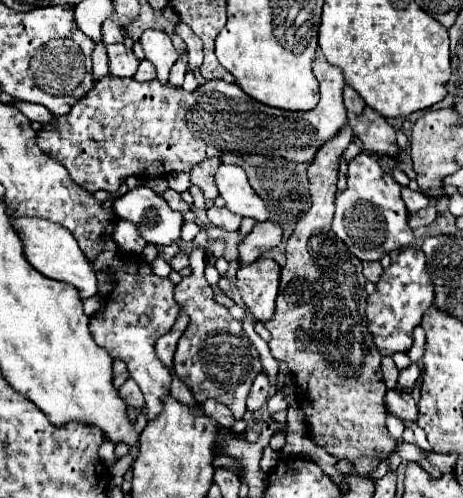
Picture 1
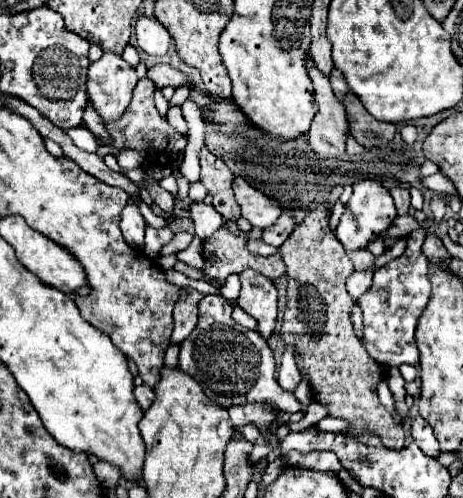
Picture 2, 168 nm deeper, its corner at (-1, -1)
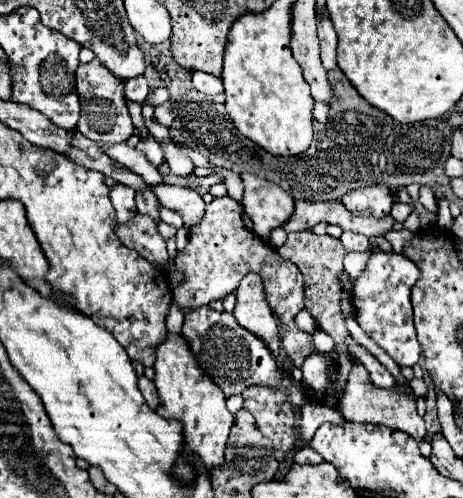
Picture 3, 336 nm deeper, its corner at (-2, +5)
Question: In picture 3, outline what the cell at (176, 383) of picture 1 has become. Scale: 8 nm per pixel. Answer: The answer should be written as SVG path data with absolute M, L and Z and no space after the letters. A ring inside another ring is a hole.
M172 302L172 304L170 304L170 310L168 310L168 314L166 314L168 332L178 334L180 328L182 328L182 322L184 322L184 314L180 312L180 308L174 308L174 302Z

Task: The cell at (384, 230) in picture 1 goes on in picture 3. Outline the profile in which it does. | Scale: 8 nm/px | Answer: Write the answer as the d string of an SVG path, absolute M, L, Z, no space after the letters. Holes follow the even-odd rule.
M368 186L360 190L352 190L342 196L344 206L354 216L388 216L392 208L392 196L386 186Z

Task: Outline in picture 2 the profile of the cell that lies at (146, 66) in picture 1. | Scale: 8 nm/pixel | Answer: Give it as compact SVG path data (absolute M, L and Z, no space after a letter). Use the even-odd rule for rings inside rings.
M155 64L147 70L147 78L157 86L157 88L165 88L165 86L181 86L185 82L191 82L183 72L171 68L169 64Z

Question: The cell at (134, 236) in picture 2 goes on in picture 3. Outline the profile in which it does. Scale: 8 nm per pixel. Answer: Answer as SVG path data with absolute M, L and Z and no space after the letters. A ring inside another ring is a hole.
M116 184L110 188L110 200L116 210L118 222L128 222L136 214L136 202L134 202L134 190L122 184Z

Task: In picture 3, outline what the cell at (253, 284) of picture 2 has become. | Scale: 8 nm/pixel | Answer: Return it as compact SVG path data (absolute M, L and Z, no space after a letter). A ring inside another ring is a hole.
M254 272L242 278L236 290L236 308L232 314L242 328L254 332L260 340L264 340L264 344L268 344L270 352L278 356L280 352L278 318L270 310L262 292L262 280Z

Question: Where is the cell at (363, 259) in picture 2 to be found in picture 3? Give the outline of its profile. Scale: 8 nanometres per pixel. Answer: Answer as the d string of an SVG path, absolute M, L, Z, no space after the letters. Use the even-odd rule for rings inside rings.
M344 232L340 236L340 240L348 252L366 252L370 248L368 238L362 234L356 234L356 232Z

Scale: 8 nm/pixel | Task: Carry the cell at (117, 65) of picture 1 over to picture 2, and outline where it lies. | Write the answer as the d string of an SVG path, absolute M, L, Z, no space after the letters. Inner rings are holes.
M103 52L103 56L89 66L87 96L103 122L113 122L123 114L131 102L137 80L135 68L113 52Z

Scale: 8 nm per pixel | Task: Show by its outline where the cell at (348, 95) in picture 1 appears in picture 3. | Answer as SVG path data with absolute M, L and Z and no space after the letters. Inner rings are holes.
M328 10L326 16L318 18L318 40L320 40L320 56L326 70L336 68L336 32L332 28L332 20Z

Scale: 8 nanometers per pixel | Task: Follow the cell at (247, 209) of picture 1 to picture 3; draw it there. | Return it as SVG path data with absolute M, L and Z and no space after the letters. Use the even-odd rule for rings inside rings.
M242 174L244 212L252 220L252 230L262 240L270 240L270 232L280 228L294 212L294 198L270 180L254 174Z

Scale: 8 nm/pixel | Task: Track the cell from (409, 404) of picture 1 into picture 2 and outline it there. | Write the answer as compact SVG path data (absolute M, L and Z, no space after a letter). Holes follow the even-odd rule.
M417 414L415 418L413 418L413 422L409 424L409 430L411 430L411 436L413 436L413 440L417 442L417 446L425 452L425 454L429 454L429 456L437 456L439 454L439 444L437 444L437 440L435 440L435 436L433 436L433 430L431 430L431 426Z

